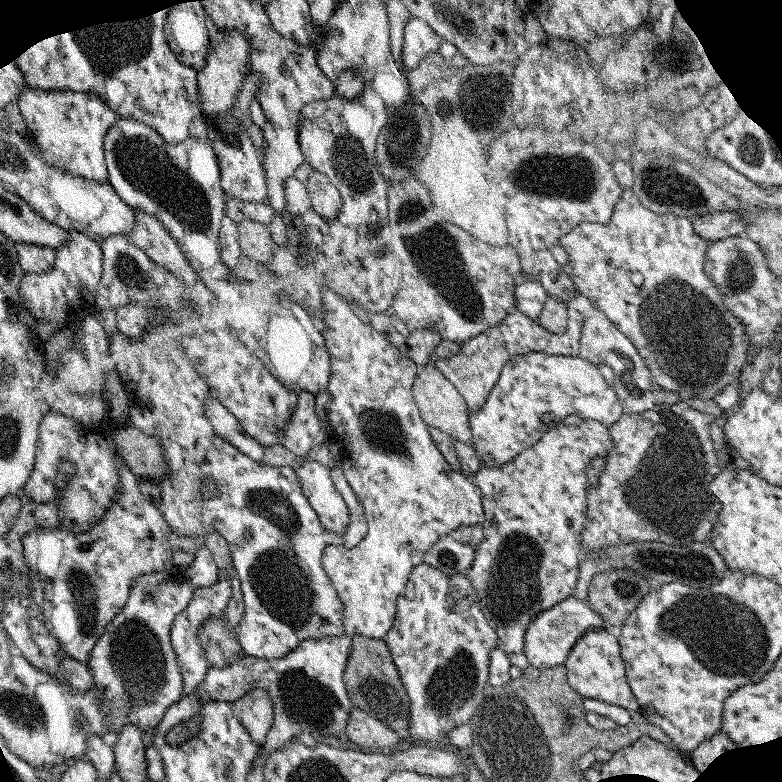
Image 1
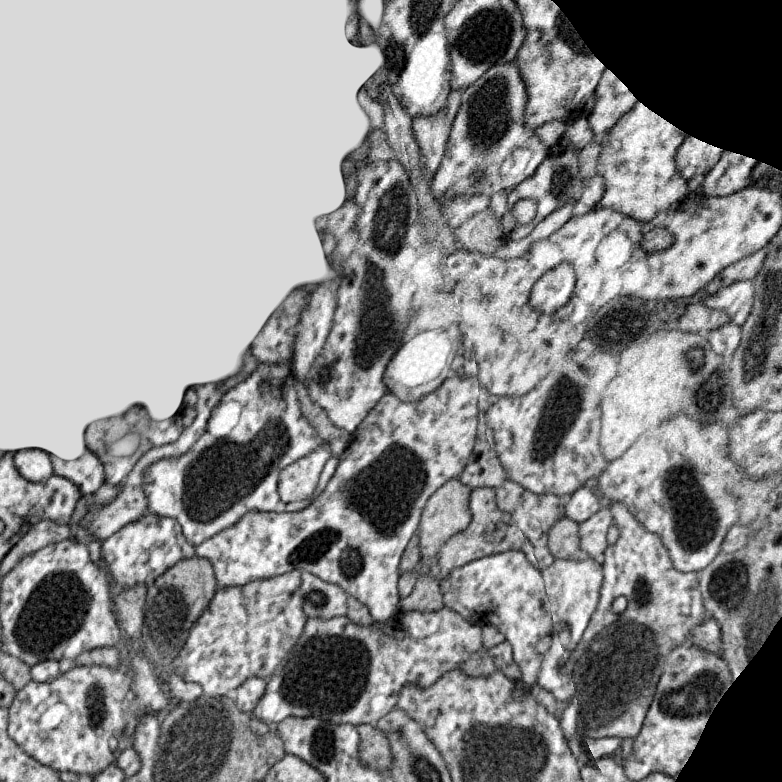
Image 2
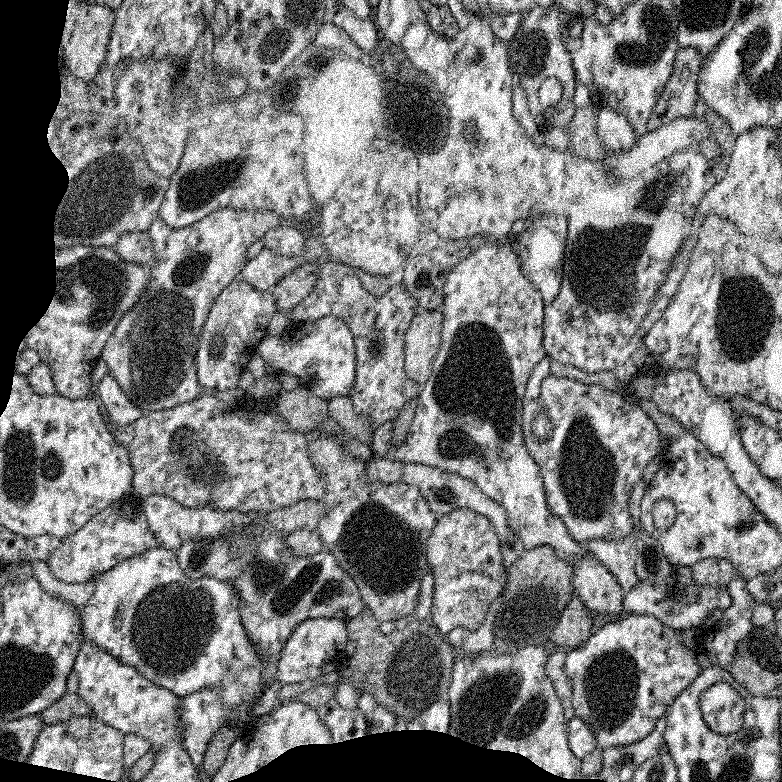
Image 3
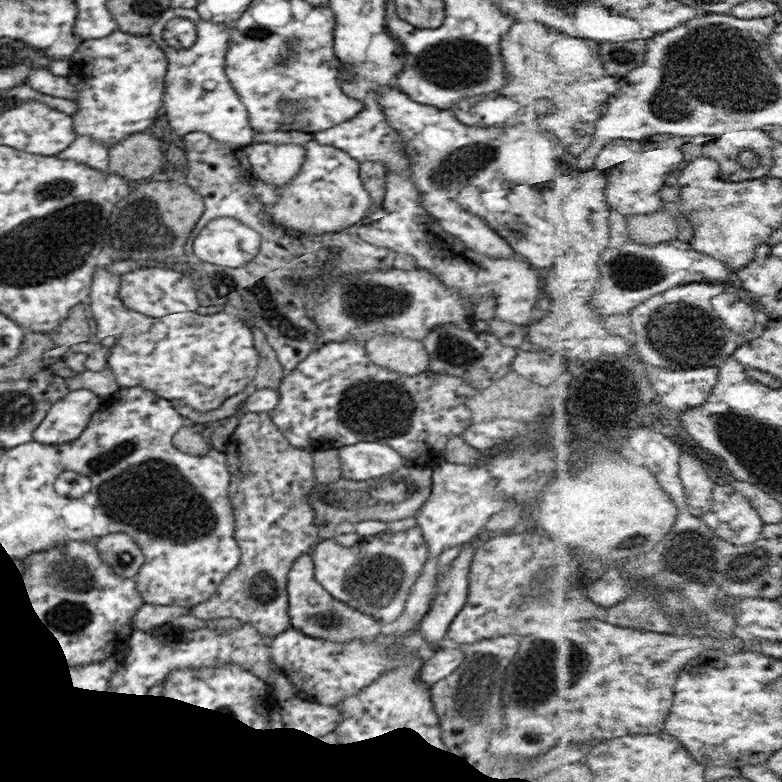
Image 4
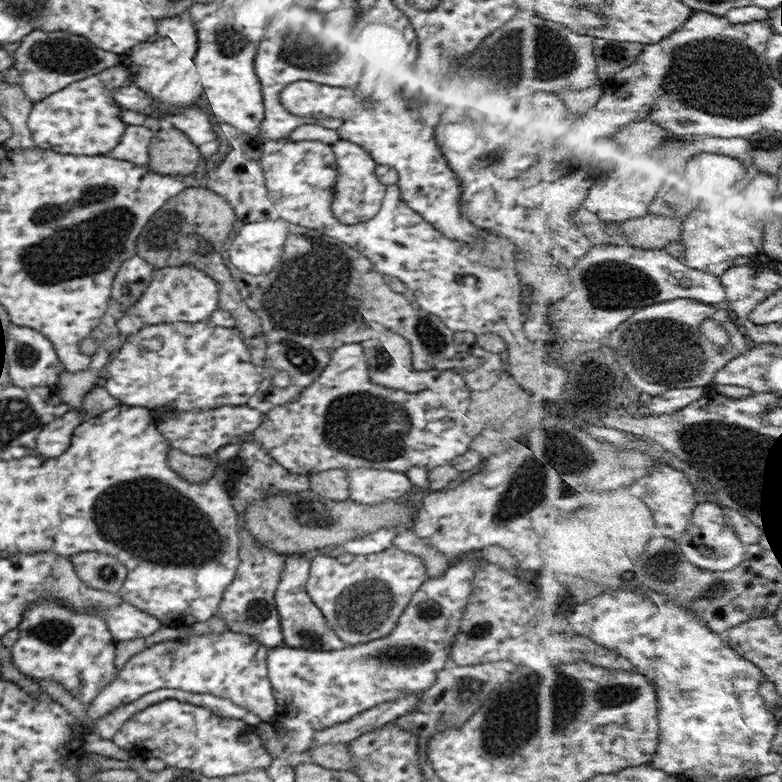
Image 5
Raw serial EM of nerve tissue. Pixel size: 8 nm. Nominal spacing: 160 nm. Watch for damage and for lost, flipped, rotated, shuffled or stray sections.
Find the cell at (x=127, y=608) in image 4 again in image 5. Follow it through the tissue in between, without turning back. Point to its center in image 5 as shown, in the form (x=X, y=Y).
(x=55, y=644)

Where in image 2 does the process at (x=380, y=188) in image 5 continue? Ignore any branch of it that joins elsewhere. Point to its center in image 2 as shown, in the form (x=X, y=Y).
(x=254, y=433)

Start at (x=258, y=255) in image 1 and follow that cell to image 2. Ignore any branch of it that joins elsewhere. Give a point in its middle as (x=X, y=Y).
(x=485, y=232)

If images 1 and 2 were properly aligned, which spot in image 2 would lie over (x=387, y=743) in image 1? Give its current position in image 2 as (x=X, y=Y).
(x=129, y=647)

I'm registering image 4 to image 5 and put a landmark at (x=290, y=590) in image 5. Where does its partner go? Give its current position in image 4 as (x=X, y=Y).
(x=303, y=570)

